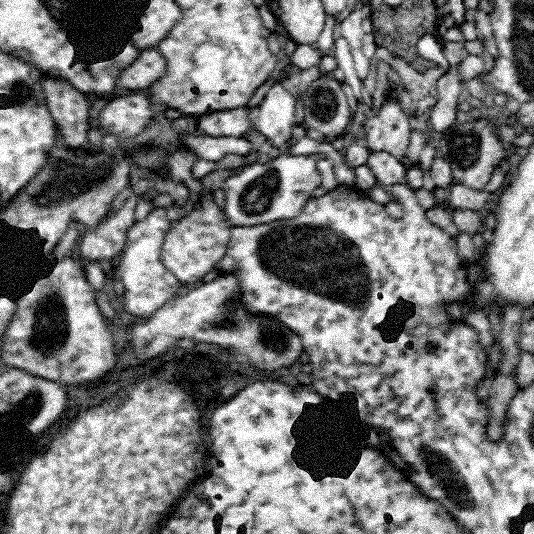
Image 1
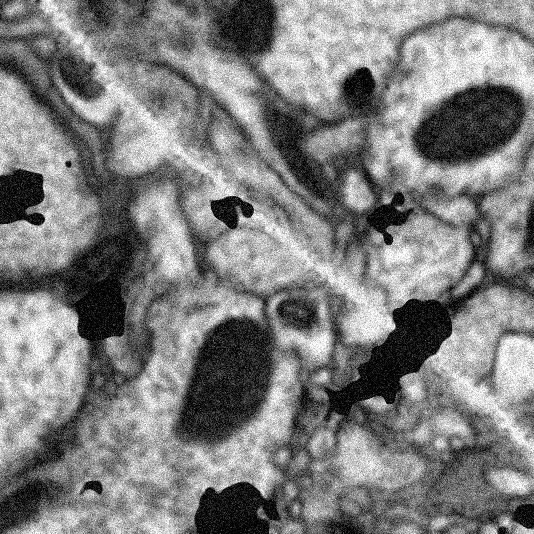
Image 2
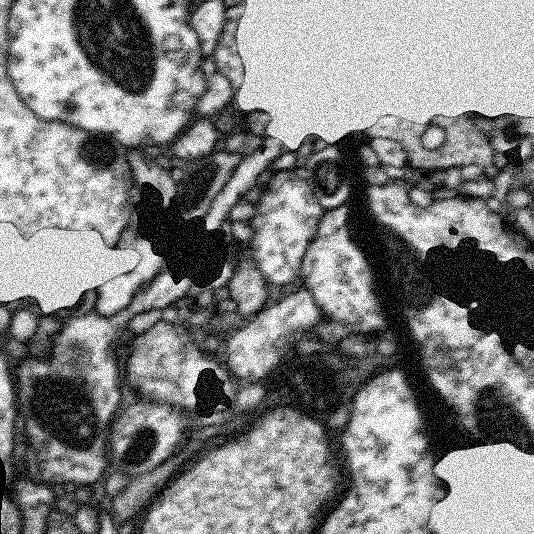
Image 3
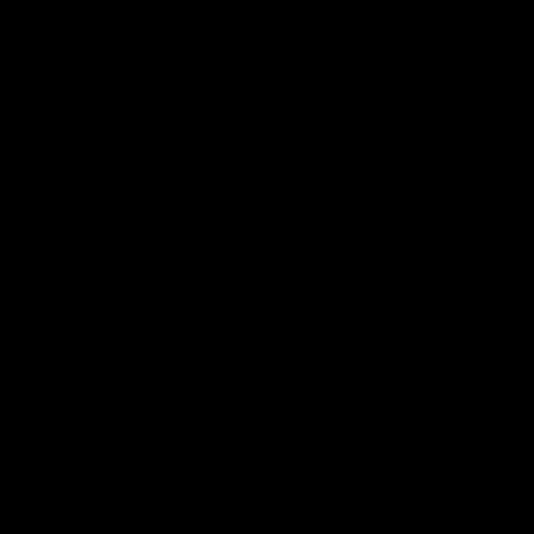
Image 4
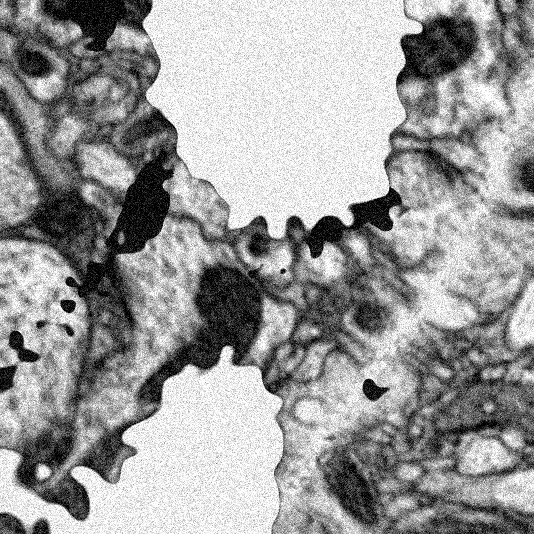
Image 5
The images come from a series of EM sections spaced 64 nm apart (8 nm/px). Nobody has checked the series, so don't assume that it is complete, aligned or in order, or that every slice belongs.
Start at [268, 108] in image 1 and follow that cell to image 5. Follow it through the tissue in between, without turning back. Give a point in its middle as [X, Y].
[322, 262]

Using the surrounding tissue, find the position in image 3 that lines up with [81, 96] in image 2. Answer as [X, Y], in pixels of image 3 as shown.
[156, 443]

